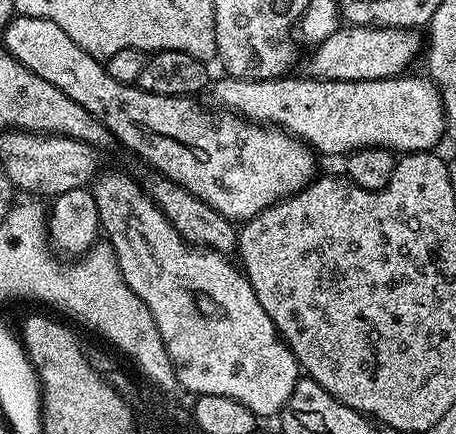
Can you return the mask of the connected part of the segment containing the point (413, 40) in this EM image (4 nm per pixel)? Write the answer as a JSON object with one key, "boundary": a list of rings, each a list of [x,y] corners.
{"boundary":[[[347,24],[341,25],[338,30],[333,32],[332,35],[328,36],[326,39],[322,40],[321,42],[317,43],[314,46],[312,51],[313,54],[309,56],[308,59],[304,62],[304,70],[303,73],[305,75],[314,77],[314,78],[321,78],[322,80],[334,80],[337,82],[338,80],[378,80],[379,78],[394,78],[405,73],[404,70],[408,66],[408,61],[411,58],[416,58],[419,56],[421,57],[422,54],[422,38],[420,38],[415,29],[412,28],[390,28],[389,26],[349,26]]]}

